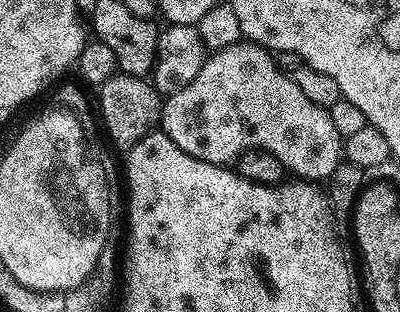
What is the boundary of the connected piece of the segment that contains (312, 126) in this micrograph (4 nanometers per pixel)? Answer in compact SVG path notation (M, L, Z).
M246 40L214 51L185 88L166 95L161 106L161 130L177 148L189 152L189 156L218 166L234 163L245 150L264 150L277 156L284 171L291 173L292 170L295 173L292 175L299 180L330 179L343 158L344 139L340 138L337 128L333 128L330 109L313 104L313 100L293 84L272 51Z

